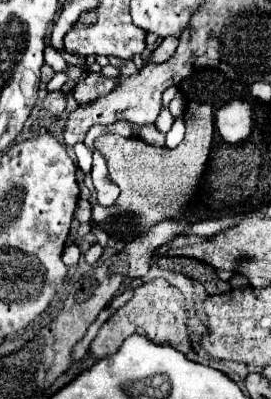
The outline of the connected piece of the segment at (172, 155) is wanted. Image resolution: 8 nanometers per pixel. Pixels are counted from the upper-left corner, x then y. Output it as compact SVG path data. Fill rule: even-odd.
M196 101L196 115L184 111L186 135L184 141L176 149L152 147L142 139L126 139L112 134L98 137L94 141L96 149L102 153L108 165L110 179L120 187L120 197L112 209L102 209L102 205L94 205L92 217L96 223L104 223L110 217L134 217L134 223L140 235L146 235L154 225L166 219L180 219L192 199L200 189L202 175L206 171L212 135L214 135L214 109L208 103Z

